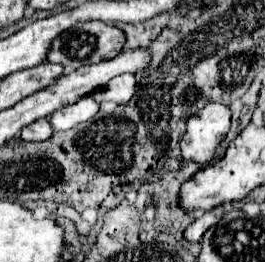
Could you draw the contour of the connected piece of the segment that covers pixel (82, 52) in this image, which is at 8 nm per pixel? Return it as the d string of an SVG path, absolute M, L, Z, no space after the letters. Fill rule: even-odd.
M86 22L54 40L48 62L62 64L68 74L80 66L118 56L118 52L124 48L124 40L124 32L116 26Z

